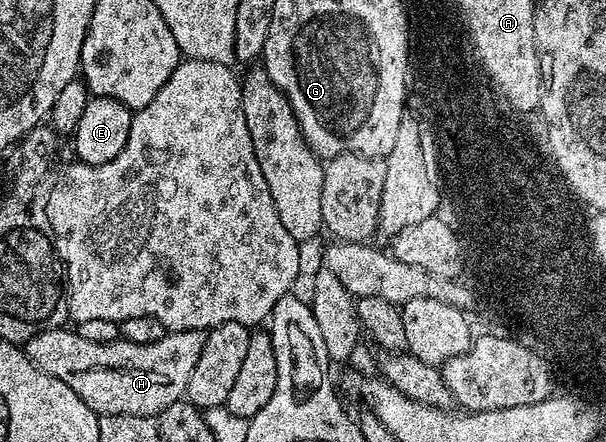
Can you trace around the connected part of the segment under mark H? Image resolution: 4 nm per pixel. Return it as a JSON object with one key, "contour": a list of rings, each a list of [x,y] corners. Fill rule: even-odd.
{"contour":[[[68,327],[52,328],[35,338],[25,341],[23,351],[29,355],[31,362],[43,369],[47,374],[59,378],[59,382],[67,382],[87,406],[98,414],[106,410],[126,412],[128,416],[150,416],[185,396],[187,386],[191,382],[191,374],[195,370],[195,362],[199,362],[199,354],[203,354],[206,333],[199,332],[169,332],[159,342],[136,344],[118,338],[115,342],[87,342],[75,330]]]}

